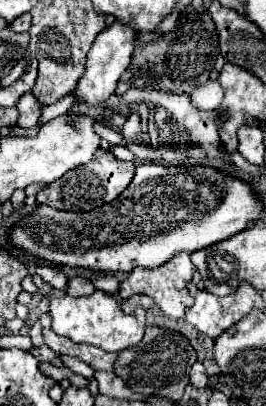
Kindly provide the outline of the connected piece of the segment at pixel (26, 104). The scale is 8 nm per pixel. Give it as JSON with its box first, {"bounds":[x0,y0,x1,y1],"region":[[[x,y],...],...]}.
{"bounds":[18,93,40,129],"region":[[[26,93],[20,101],[18,101],[18,111],[20,111],[20,117],[18,117],[18,127],[22,129],[30,129],[30,127],[36,127],[38,125],[38,119],[40,119],[40,103],[36,101],[36,97],[32,93]]]}

